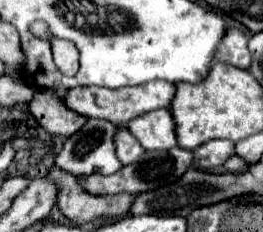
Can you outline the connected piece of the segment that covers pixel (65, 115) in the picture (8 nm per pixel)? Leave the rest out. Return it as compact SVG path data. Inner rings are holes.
M37 90L29 104L29 112L45 132L61 138L73 136L87 122L85 116L65 108L61 98L57 98L51 90Z

